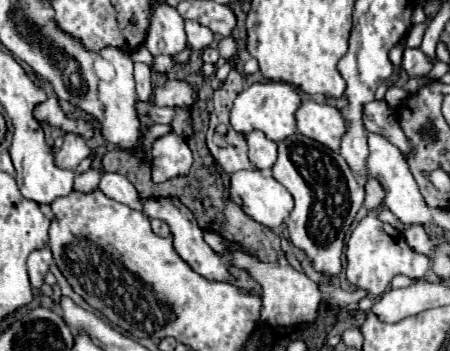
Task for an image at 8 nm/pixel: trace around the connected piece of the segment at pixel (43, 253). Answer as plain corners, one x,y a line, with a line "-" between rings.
48,246
38,248
36,252
32,252
32,256
28,256
28,274
34,288
42,286
42,278
48,272
50,264
52,264
52,252

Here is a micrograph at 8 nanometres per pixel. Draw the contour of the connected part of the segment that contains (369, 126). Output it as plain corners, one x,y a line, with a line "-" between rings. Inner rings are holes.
374,100
364,106
364,126
368,132
384,136
388,142
392,142
396,148
400,148
400,152
410,154
410,142
404,136
404,132
400,130
394,116
390,114
390,108
384,100
382,102

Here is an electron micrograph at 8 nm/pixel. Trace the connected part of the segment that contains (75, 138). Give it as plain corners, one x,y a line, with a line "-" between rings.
68,132
64,136
62,148
56,152
56,164
62,168
76,168
88,154
90,154
88,142
82,136

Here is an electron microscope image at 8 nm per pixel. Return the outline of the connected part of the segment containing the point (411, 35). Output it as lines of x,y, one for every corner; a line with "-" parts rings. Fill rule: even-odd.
428,22
412,25
405,38
405,46
409,48
418,48
422,42
424,32
428,27

